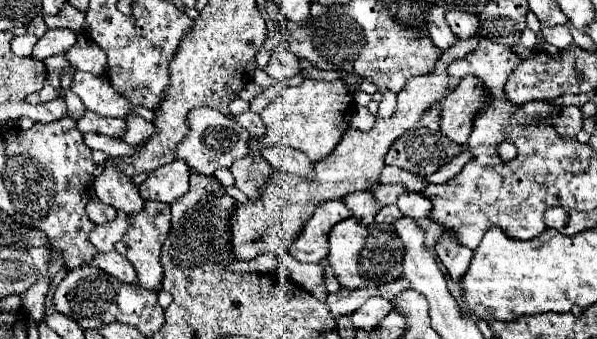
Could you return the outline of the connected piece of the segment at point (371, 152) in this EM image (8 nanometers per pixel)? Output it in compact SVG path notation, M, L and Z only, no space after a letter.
M474 36L470 40L458 40L450 50L446 50L440 60L436 62L436 68L432 74L412 78L402 94L398 94L398 106L396 112L386 120L376 120L374 128L368 132L360 132L354 128L348 128L342 136L340 144L334 148L334 152L326 158L314 164L314 178L300 178L284 174L282 180L274 178L266 182L266 186L260 190L260 198L248 200L248 204L236 204L232 210L228 222L228 234L230 234L230 246L232 256L236 260L252 260L260 254L282 254L288 252L292 240L300 234L306 220L314 214L314 210L322 202L330 202L334 198L342 198L356 190L366 190L366 186L376 184L380 180L382 168L384 168L384 156L390 150L390 146L412 126L420 122L420 118L430 110L447 92L449 75L448 64L452 64L458 58L464 58L468 52L472 52L478 46L480 38Z

